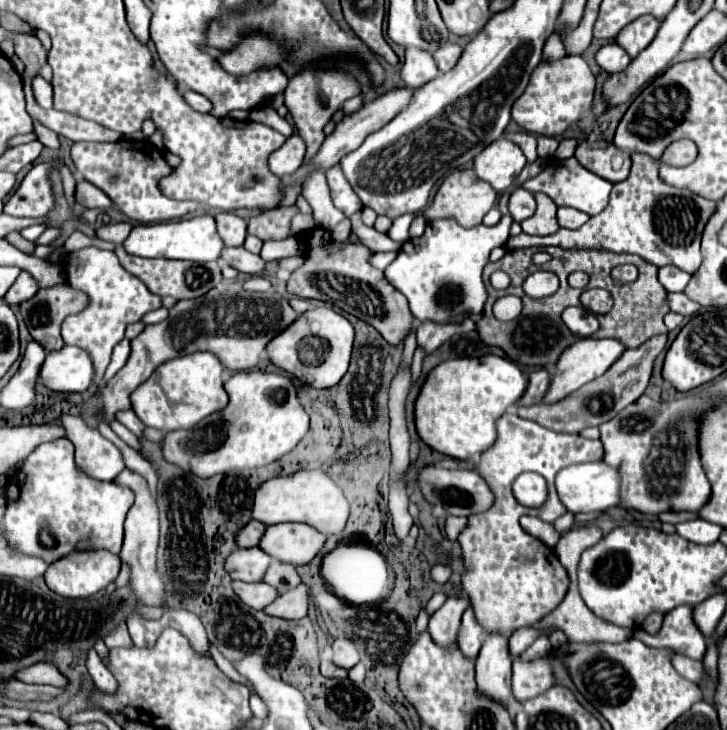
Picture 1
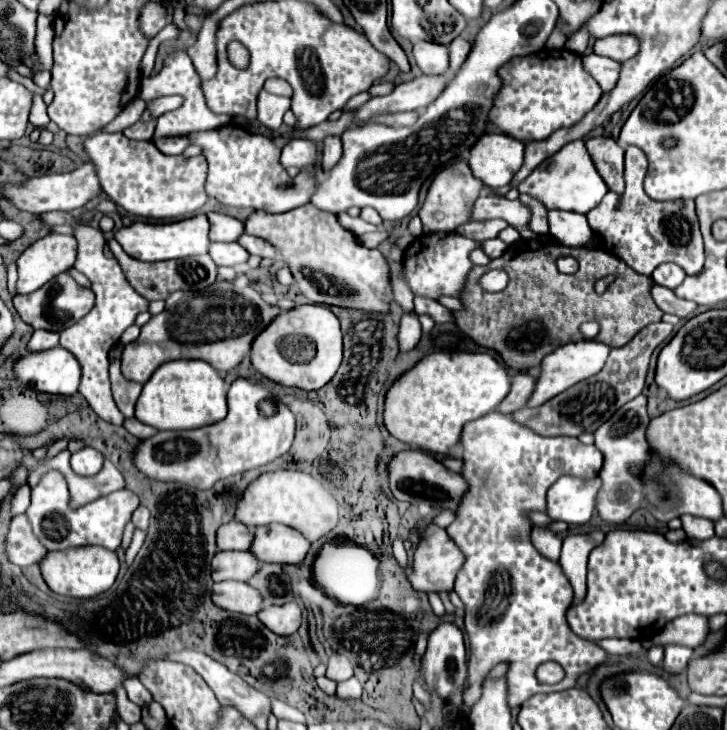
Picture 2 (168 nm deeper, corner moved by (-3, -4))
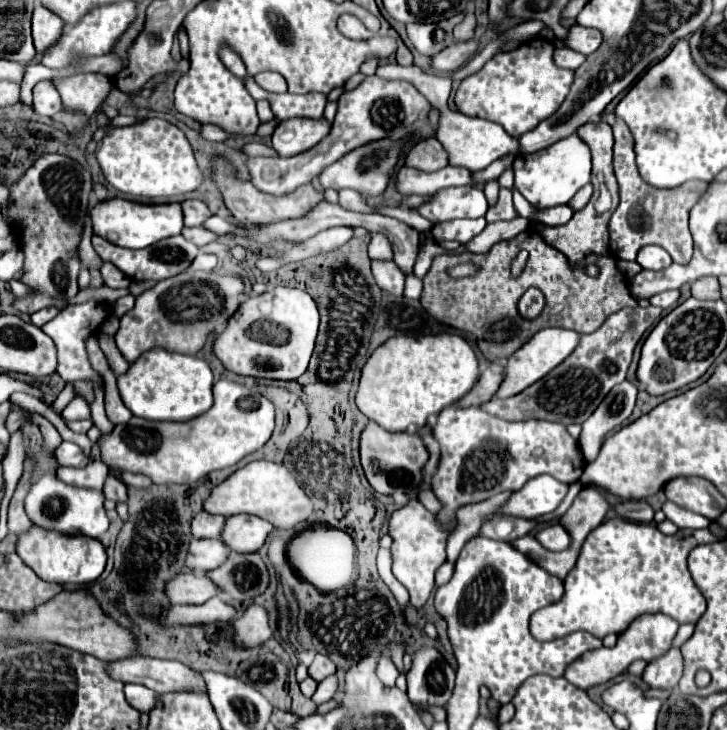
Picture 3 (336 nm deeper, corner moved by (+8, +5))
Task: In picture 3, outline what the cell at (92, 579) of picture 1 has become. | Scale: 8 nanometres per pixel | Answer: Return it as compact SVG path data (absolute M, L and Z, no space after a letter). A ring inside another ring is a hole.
M35 524L27 532L19 534L15 552L41 580L57 584L89 584L101 576L107 562L105 548L99 540L89 536L67 536Z

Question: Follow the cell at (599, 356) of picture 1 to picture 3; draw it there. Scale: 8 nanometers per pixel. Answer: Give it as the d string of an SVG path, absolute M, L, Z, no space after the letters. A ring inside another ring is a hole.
M543 328L543 330L539 330L529 342L525 342L525 346L521 346L513 356L507 358L503 382L501 382L495 398L509 398L513 394L519 394L527 386L531 386L533 382L537 382L539 378L549 374L549 370L553 370L559 362L563 362L573 352L577 342L579 342L579 334L573 330L565 330L565 328Z

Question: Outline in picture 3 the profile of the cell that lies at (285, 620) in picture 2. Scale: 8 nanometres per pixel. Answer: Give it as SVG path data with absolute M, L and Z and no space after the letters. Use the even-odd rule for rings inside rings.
M249 606L241 618L233 622L233 644L239 648L255 648L271 638L267 612L263 606Z

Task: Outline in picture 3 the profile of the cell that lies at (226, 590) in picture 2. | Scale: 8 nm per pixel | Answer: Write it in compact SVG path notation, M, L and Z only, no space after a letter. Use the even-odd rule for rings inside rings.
M177 574L165 582L165 596L171 604L203 604L219 590L203 574Z

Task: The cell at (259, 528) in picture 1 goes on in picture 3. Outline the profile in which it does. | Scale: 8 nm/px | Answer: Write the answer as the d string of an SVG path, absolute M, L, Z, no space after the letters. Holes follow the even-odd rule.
M201 510L191 518L191 534L193 538L221 538L223 524L225 524L223 516L213 516Z

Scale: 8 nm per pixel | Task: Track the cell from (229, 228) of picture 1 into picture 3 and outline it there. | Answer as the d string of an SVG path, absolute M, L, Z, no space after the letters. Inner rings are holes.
M183 200L183 224L185 226L201 226L205 218L211 216L211 210L201 200Z

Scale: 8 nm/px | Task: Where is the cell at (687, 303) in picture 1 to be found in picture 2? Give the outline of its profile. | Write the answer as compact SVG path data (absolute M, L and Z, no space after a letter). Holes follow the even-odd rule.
M660 285L652 287L652 297L654 297L656 305L664 313L672 313L672 315L678 315L682 319L690 317L696 311L696 307L698 307L694 301L680 299L680 297L676 297L676 293L672 289L666 289L666 287L660 287Z

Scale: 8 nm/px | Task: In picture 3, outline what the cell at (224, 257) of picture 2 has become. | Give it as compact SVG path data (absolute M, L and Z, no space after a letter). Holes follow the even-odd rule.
M195 226L195 228L183 228L181 230L181 236L185 238L185 240L189 240L189 242L193 242L195 246L205 246L205 244L209 244L209 242L213 242L217 236L213 234L213 232L209 232L209 230L205 230L205 228L201 228L201 226Z

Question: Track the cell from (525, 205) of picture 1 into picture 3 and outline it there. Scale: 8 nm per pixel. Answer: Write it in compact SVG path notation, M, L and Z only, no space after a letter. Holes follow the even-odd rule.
M477 186L443 188L437 190L429 202L417 206L415 212L419 212L431 224L455 218L481 218L487 212L487 198Z

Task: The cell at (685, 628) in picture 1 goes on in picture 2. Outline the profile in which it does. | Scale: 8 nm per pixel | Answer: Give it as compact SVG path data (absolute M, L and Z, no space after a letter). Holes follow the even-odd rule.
M666 645L664 647L664 669L670 673L680 673L684 671L686 663L692 659L692 649L684 645Z

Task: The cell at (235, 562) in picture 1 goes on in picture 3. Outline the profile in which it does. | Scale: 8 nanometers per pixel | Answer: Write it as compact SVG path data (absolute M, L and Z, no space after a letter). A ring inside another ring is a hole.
M191 540L187 548L185 566L191 570L213 570L225 562L225 554L229 548L223 546L221 540Z

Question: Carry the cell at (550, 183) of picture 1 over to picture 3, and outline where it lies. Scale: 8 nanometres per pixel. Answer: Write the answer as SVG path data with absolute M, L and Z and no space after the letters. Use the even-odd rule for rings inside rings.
M567 136L557 140L549 148L543 148L533 154L517 154L513 160L515 170L515 188L529 200L529 204L537 210L545 210L551 206L567 204L575 192L589 182L591 176L591 152L589 146L577 136Z

